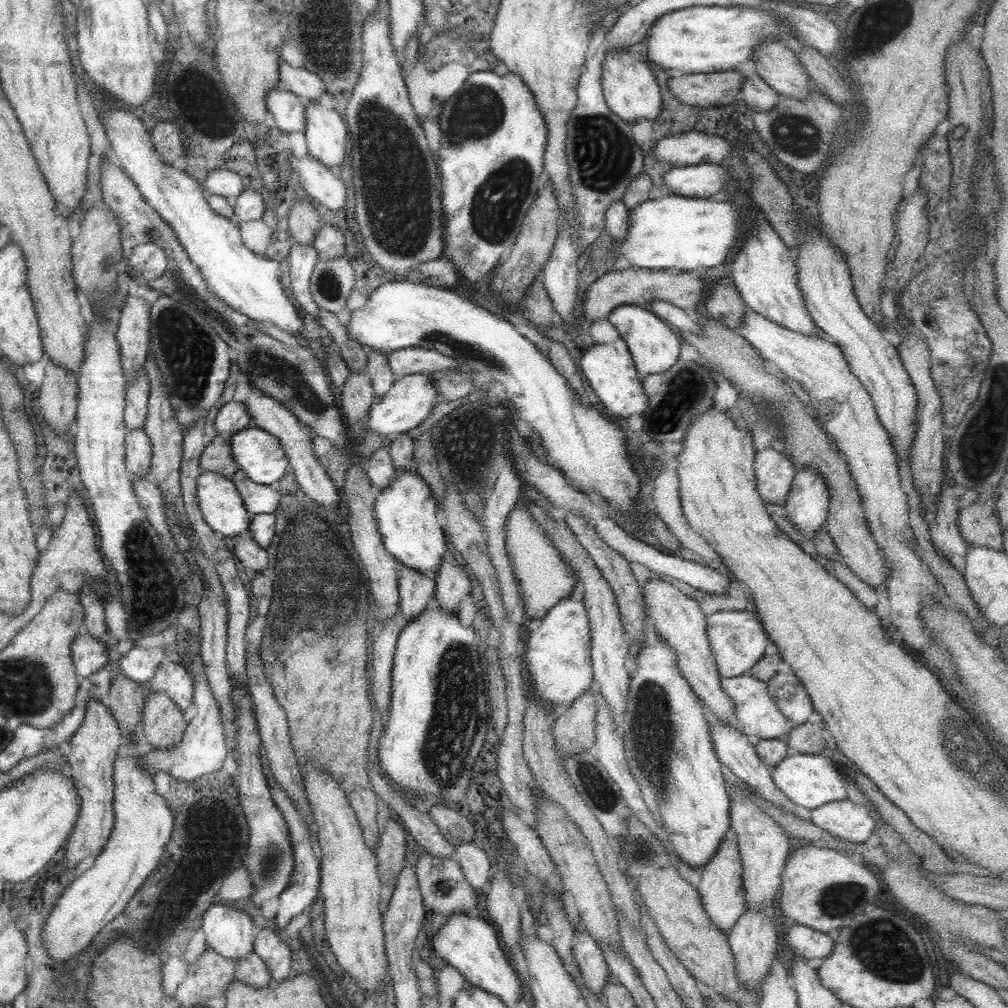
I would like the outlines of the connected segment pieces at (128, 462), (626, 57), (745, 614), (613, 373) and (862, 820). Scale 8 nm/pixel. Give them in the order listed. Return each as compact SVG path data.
M142 428L126 431L124 463L131 477L147 476L151 451L149 437L143 432Z
M618 48L614 54L605 57L601 67L601 90L607 108L623 122L631 124L635 120L649 120L653 123L661 110L661 96L653 72L647 67L647 61L639 61L629 54L628 48Z
M716 611L705 615L705 636L719 678L741 676L755 664L763 654L767 640L760 621L754 611Z
M621 337L607 342L607 344L589 346L579 358L578 370L581 370L585 382L589 384L589 388L593 390L599 402L601 402L607 417L627 419L631 415L641 416L643 410L645 410L647 397L643 394L640 381L636 377L631 355Z
M847 798L822 805L810 812L809 822L813 826L855 844L864 843L869 838L874 822L868 808Z

